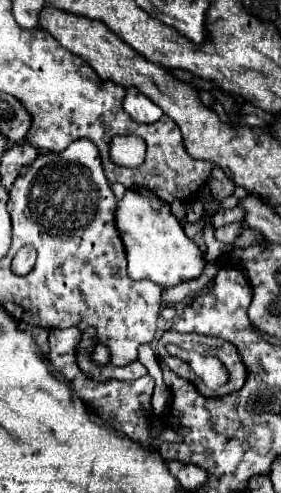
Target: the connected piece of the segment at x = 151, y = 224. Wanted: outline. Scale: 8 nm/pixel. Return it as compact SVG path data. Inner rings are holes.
M126 189L124 197L118 201L114 221L126 249L130 279L150 279L162 287L174 287L200 277L206 265L202 251L184 235L180 221L170 213L170 205L148 193L148 189Z

